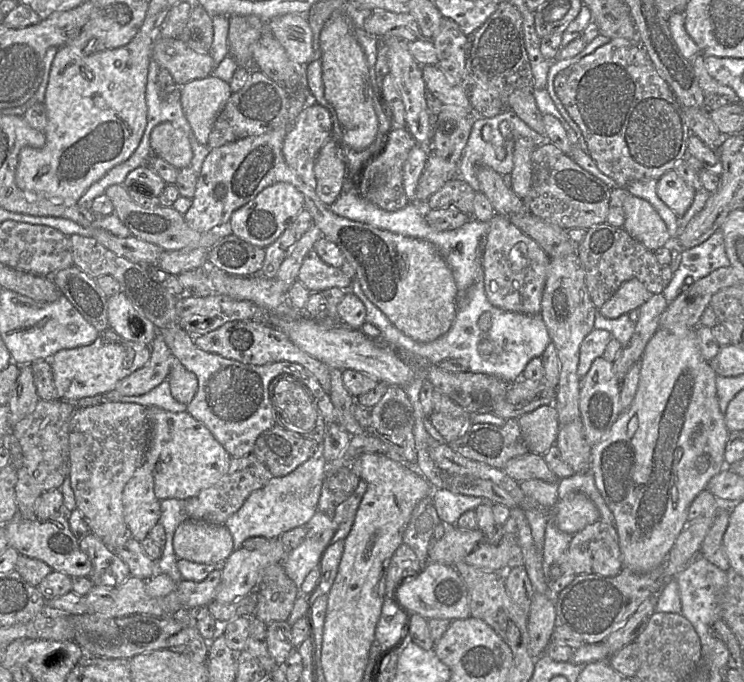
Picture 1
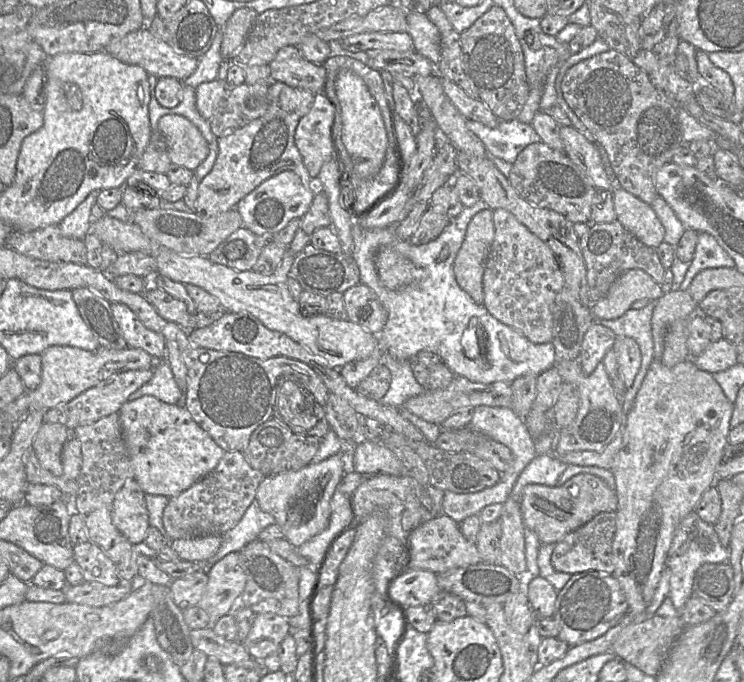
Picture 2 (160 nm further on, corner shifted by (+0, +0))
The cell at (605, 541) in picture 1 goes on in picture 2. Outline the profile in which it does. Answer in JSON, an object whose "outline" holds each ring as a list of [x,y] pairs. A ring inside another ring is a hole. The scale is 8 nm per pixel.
{"outline":[[[601,512],[590,521],[567,534],[555,543],[551,564],[558,572],[571,575],[584,571],[612,574],[612,541],[616,530],[616,512]]]}

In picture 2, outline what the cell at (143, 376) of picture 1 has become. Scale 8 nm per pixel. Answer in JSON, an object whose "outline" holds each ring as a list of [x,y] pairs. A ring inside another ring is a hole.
{"outline":[[[153,369],[128,370],[118,373],[106,381],[87,389],[72,400],[44,412],[43,423],[60,423],[70,432],[77,426],[89,425],[112,413],[118,413],[128,397],[146,384],[153,376]]]}

